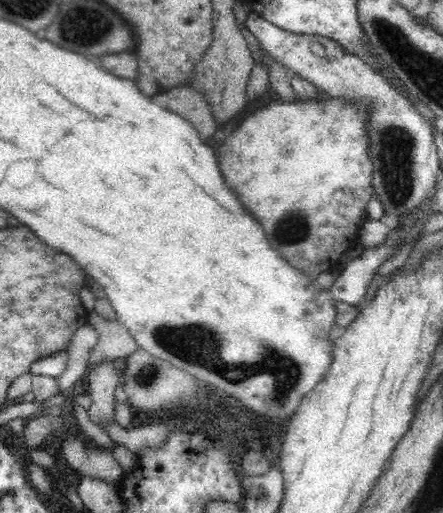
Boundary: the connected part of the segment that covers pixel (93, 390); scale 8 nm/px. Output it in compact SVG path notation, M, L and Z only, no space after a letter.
M102 360L88 369L86 393L90 395L92 402L86 412L101 429L104 429L110 422L116 422L113 421L116 403L114 390L119 384L118 380L116 368L111 361Z

